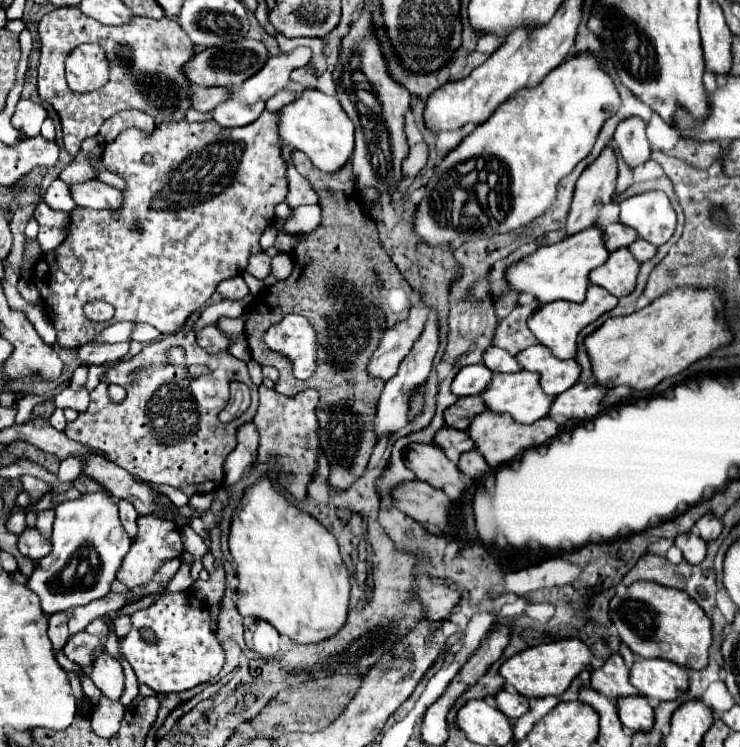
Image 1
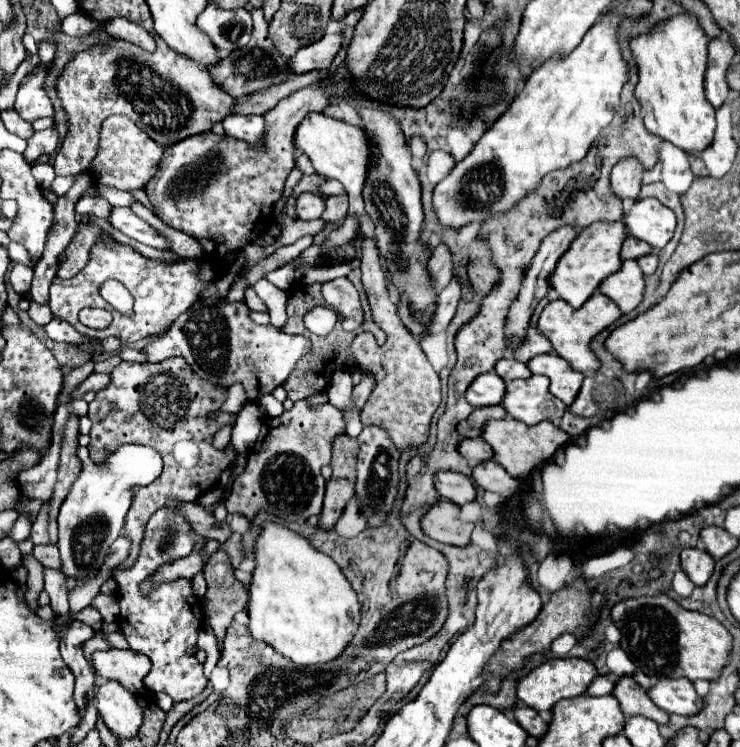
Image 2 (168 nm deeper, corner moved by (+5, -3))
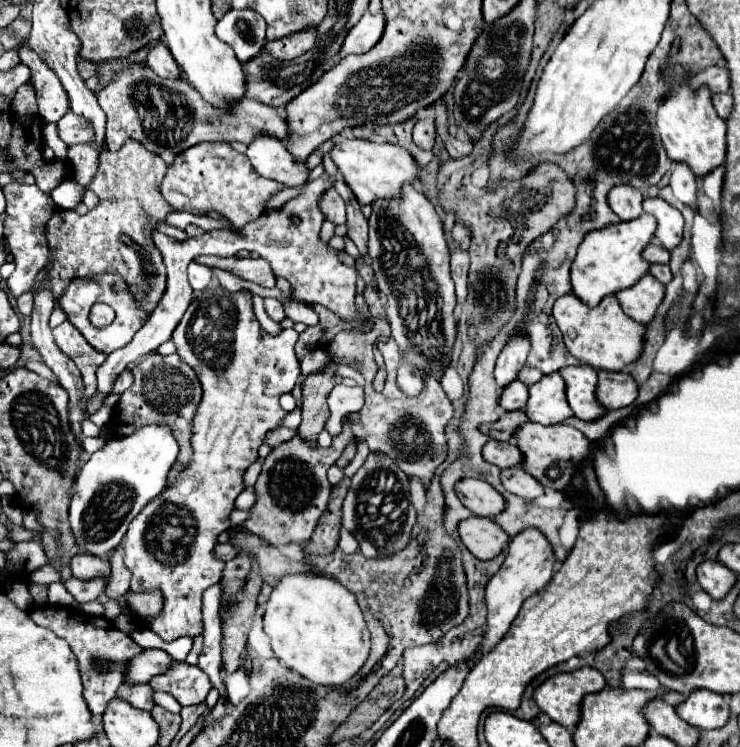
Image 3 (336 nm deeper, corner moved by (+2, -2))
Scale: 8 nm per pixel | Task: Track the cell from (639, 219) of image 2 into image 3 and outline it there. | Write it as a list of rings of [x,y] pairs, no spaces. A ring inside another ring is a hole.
[[[662,197],[644,199],[644,211],[658,219],[658,229],[654,239],[660,245],[664,245],[668,251],[678,247],[682,241],[682,229],[684,229],[682,213],[670,203],[666,203]]]

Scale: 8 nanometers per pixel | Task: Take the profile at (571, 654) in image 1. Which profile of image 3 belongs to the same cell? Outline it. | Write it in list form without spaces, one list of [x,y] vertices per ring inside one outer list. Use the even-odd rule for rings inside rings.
[[[582,667],[572,673],[560,673],[546,679],[540,687],[534,689],[534,701],[542,713],[552,717],[556,723],[562,723],[568,729],[574,729],[580,719],[582,699],[588,693],[598,693],[606,687],[606,681],[600,671],[592,667]]]

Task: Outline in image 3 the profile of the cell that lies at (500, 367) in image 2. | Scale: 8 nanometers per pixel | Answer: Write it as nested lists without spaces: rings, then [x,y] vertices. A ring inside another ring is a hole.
[[[524,367],[524,369],[520,371],[520,375],[518,375],[518,379],[520,379],[522,383],[526,383],[526,385],[534,385],[534,383],[538,383],[542,377],[544,377],[544,373],[538,371],[538,369],[532,369],[532,367]]]

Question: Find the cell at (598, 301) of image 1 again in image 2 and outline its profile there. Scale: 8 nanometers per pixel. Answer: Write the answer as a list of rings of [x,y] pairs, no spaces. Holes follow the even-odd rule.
[[[595,292],[591,296],[591,300],[587,300],[579,310],[571,308],[565,300],[549,302],[539,316],[537,328],[539,328],[539,334],[543,334],[551,342],[555,354],[559,354],[563,360],[567,360],[571,364],[571,368],[589,376],[589,374],[595,374],[595,370],[599,368],[599,362],[595,358],[595,354],[589,350],[589,340],[597,332],[601,332],[605,326],[619,320],[619,316],[621,316],[619,306],[611,298],[603,296],[601,292]]]

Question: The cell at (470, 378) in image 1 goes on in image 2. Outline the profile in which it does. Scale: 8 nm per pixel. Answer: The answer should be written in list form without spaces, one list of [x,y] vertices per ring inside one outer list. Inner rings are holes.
[[[495,372],[479,374],[467,388],[467,402],[471,406],[495,406],[501,404],[505,394],[505,380]]]

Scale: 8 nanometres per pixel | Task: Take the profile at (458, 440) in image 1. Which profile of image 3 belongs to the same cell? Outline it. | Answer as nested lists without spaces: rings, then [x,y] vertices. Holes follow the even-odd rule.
[[[492,439],[484,445],[484,459],[500,469],[506,469],[506,467],[518,467],[522,463],[522,453],[512,443]]]

